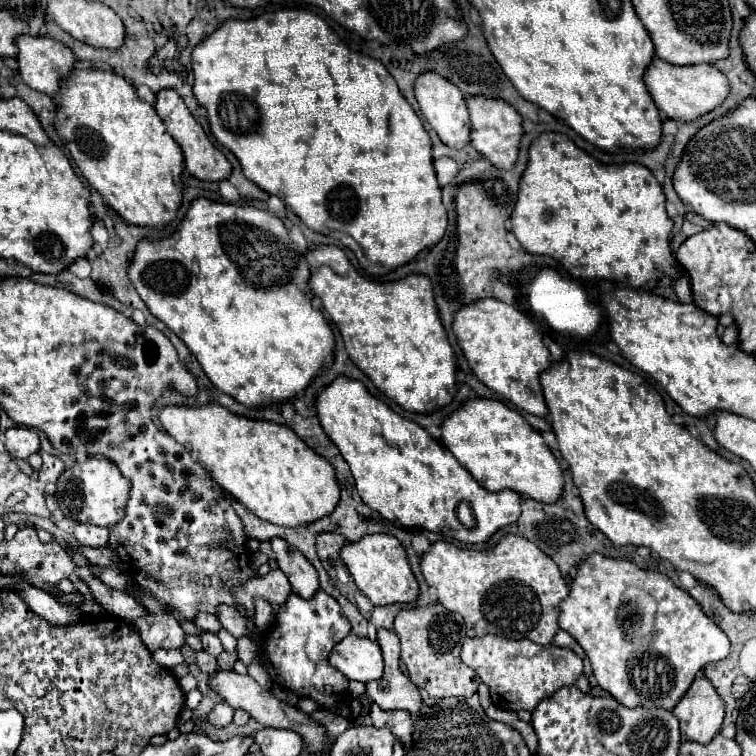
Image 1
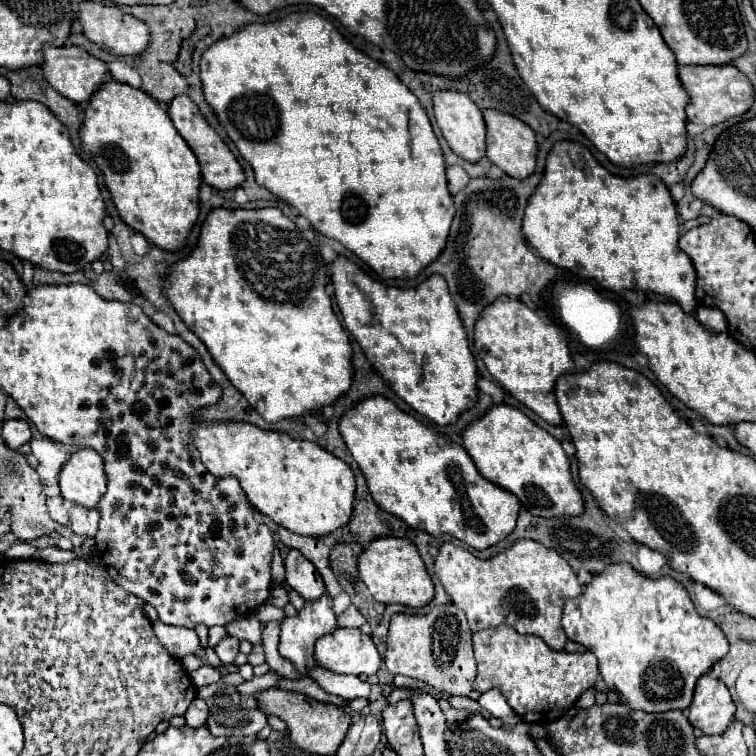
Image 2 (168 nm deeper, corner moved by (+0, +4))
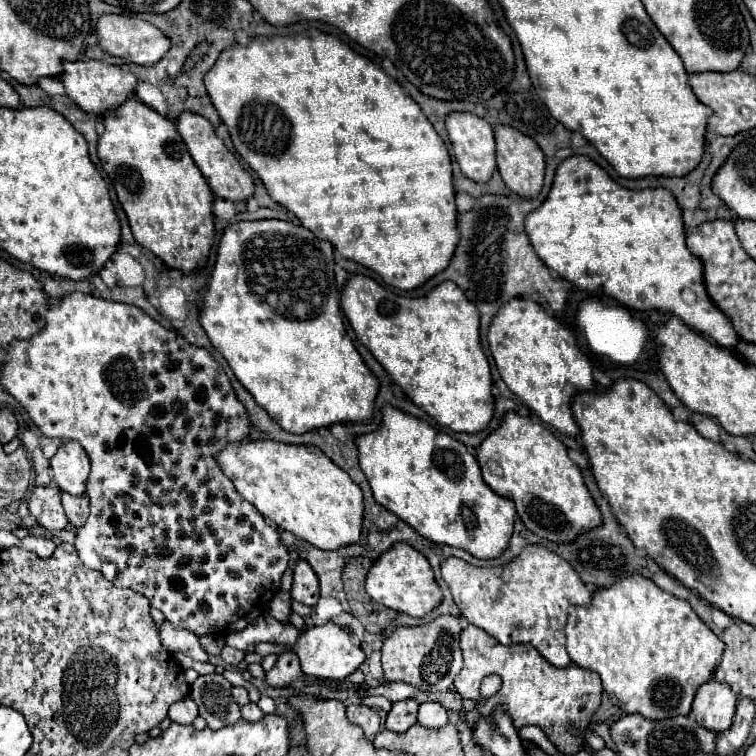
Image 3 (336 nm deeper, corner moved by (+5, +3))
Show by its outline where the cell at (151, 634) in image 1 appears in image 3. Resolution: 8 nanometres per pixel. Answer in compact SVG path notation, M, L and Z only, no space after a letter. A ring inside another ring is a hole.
M169 621L161 625L161 645L169 653L183 653L195 661L207 661L207 653L201 649L195 633L175 629Z

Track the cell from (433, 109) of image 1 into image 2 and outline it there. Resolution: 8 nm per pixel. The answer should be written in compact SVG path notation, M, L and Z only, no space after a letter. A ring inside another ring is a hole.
M452 90L436 92L434 94L434 116L442 130L442 136L446 138L454 154L458 154L466 162L480 162L486 156L486 124L484 124L480 108L470 100L470 96L452 92Z

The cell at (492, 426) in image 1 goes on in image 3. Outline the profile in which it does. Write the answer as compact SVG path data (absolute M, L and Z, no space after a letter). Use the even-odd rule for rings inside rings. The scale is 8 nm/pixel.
M513 411L477 447L477 461L485 483L515 503L525 527L549 541L573 541L581 529L601 525L601 513L589 495L579 467L569 459L565 445L543 425Z

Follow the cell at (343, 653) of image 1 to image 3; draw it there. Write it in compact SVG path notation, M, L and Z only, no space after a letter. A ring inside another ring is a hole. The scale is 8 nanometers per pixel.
M331 621L325 625L309 627L305 633L301 633L293 647L293 653L297 653L305 675L321 679L345 679L347 675L357 671L365 661L365 651L351 641L351 633Z

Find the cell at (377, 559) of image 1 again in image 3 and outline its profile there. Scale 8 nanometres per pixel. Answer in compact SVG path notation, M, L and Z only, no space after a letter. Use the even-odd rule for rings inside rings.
M397 543L379 555L379 559L371 565L367 573L365 591L373 601L389 609L407 613L411 617L427 615L433 607L441 603L441 597L443 597L439 585L435 583L429 561L419 551L415 551L409 543Z

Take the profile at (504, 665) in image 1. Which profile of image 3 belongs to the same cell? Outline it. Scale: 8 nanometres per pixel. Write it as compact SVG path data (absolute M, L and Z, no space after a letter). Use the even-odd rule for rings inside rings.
M473 625L465 627L461 635L461 649L465 665L453 685L463 699L477 699L479 685L489 673L497 673L503 679L499 693L479 705L479 713L485 713L483 717L491 717L491 713L501 709L511 717L515 729L521 729L523 725L537 725L561 753L571 755L579 751L581 741L569 733L567 727L575 725L577 729L585 729L595 715L603 693L597 673L577 667L575 663L569 667L555 667L533 645L501 645L495 637Z

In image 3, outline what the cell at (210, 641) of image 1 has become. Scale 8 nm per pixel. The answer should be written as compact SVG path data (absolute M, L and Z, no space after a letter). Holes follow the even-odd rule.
M223 647L223 651L221 651L221 657L223 657L223 661L225 661L225 665L237 665L237 663L241 663L243 661L243 657L245 657L245 653L243 651L237 651L237 649L233 649L233 647Z

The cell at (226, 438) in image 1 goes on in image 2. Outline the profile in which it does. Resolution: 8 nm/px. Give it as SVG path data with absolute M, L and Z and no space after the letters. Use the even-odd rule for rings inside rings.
M242 422L198 424L194 444L214 476L236 476L250 504L276 524L302 536L326 536L350 522L356 478L352 468L314 442L266 432Z

